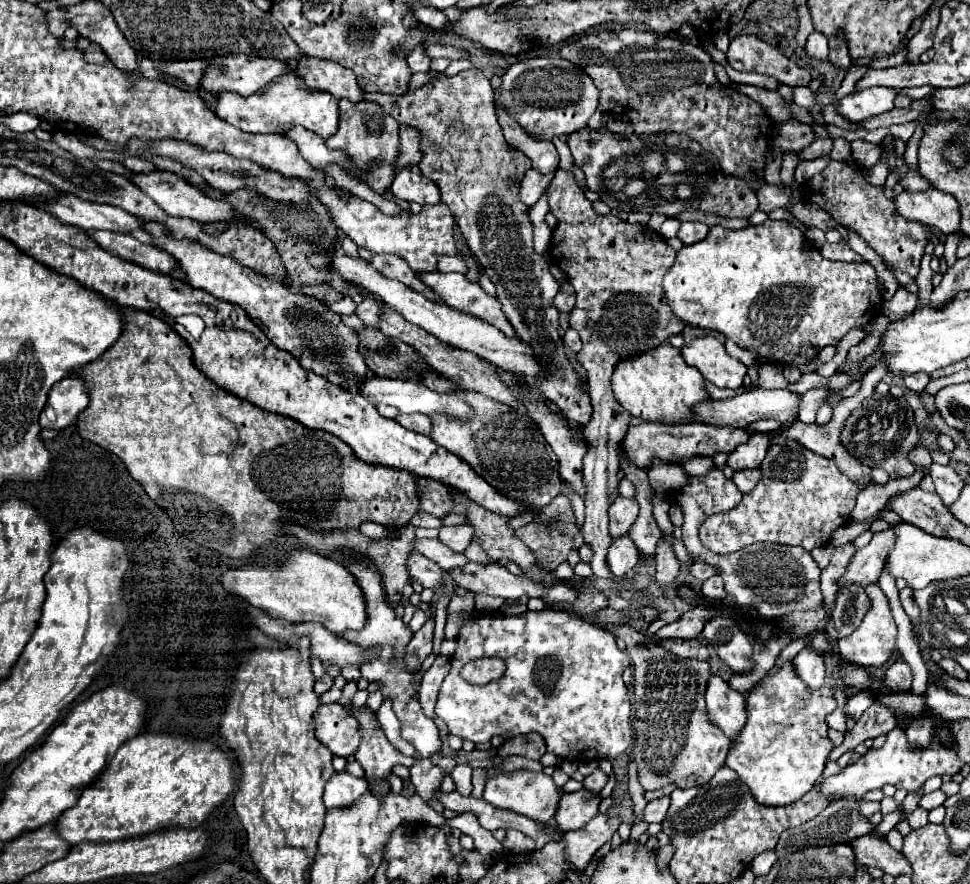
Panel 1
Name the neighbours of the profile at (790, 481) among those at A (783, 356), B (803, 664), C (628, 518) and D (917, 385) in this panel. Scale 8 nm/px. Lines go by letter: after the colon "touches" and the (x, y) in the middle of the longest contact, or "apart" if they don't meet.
A: apart
B: apart
C: apart
D: apart

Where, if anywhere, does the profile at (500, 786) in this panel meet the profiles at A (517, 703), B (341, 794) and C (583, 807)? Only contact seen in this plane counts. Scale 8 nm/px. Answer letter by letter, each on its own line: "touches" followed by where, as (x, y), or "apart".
A: apart
B: apart
C: touches (557, 807)

